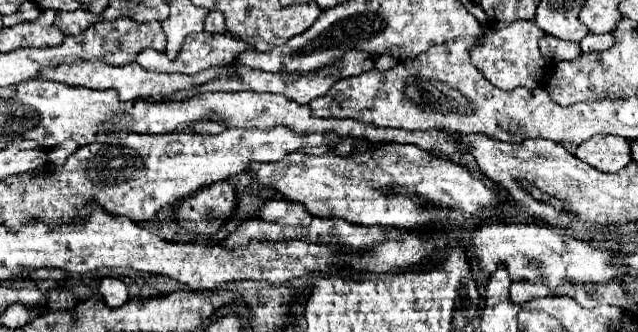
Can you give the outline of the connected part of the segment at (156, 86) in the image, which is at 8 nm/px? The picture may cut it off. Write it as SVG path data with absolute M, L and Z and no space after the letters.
M77 62L77 64L57 64L57 66L45 66L45 70L41 70L43 80L53 80L53 82L61 82L67 86L83 86L83 88L91 88L91 90L117 90L121 102L133 100L133 98L143 98L143 96L159 96L159 94L169 94L175 90L189 90L193 86L199 86L219 74L225 74L233 70L233 66L223 66L223 68L209 68L203 70L199 74L187 76L187 74L161 74L161 72L149 72L143 70L137 62L131 62L127 66L109 66L105 62Z

